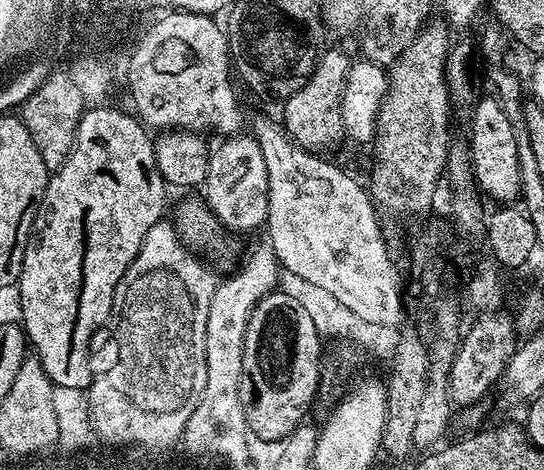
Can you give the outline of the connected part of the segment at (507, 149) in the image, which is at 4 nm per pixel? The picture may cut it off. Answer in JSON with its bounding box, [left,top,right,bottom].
[469,96,522,203]

